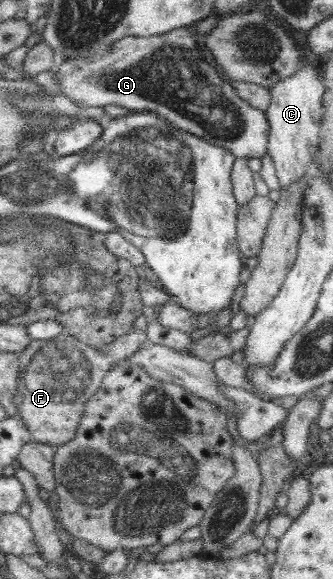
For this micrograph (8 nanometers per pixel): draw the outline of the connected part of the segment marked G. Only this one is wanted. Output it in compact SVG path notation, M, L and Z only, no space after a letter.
M176 28L174 30L165 32L163 35L156 36L125 36L124 40L118 40L113 44L113 49L110 52L103 52L103 54L93 54L93 56L80 56L77 58L62 58L58 59L57 65L54 68L56 73L56 82L58 82L58 88L60 88L60 94L68 96L74 103L82 104L86 107L104 107L106 105L115 105L120 108L128 108L130 112L133 110L150 110L156 112L160 118L165 119L170 125L176 129L180 129L186 133L198 136L201 140L211 143L216 147L226 149L234 158L257 158L267 155L267 136L269 135L268 122L264 114L243 102L232 90L230 84L224 80L220 80L220 76L216 74L216 70L204 62L198 46L196 46L196 40L194 36L190 34L191 28Z

